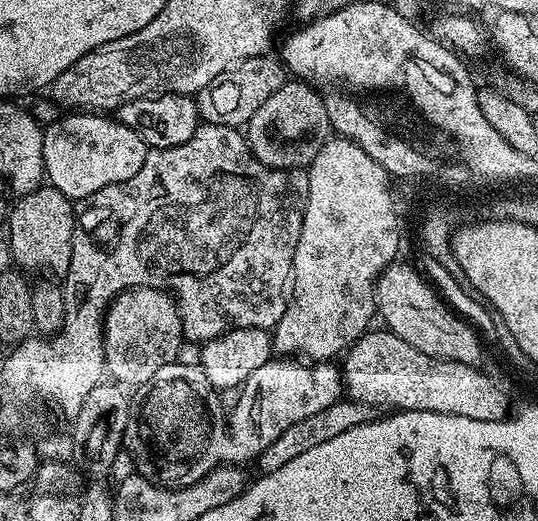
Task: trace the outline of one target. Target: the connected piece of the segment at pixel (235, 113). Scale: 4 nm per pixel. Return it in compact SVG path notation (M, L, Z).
M273 55L252 57L234 65L229 72L221 74L207 87L203 87L195 94L198 115L200 120L207 125L232 125L234 127L248 126L249 121L279 91L287 80L287 70L280 60Z

